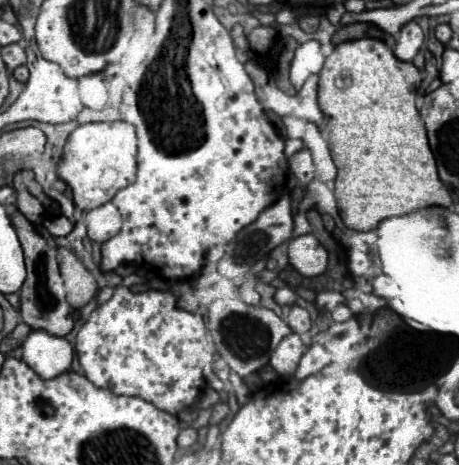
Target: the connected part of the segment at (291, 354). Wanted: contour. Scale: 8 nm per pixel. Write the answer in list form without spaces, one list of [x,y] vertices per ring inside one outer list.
[[[296,333],[284,337],[284,341],[274,349],[270,355],[270,367],[278,375],[292,375],[296,371],[296,365],[304,353],[304,345]]]

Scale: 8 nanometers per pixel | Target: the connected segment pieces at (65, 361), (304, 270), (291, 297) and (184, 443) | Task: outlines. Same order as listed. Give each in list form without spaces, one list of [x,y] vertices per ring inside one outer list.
[[[34,329],[22,343],[22,359],[42,379],[52,379],[70,369],[74,349],[64,337],[54,337],[48,331]]]
[[[314,235],[294,237],[288,245],[288,259],[292,267],[304,277],[322,275],[328,265],[328,253]]]
[[[282,287],[274,293],[274,301],[278,305],[294,305],[296,303],[296,293],[290,287]]]
[[[186,427],[186,429],[182,429],[182,431],[180,431],[180,435],[178,435],[176,443],[178,443],[178,447],[182,447],[182,449],[188,449],[188,447],[192,447],[192,445],[196,443],[196,439],[198,439],[198,433],[196,433],[196,429],[192,429],[192,427]]]

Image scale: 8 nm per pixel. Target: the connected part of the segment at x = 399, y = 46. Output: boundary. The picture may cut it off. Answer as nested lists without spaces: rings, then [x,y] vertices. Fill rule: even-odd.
[[[410,21],[402,27],[402,31],[396,37],[394,55],[402,61],[412,61],[414,55],[418,53],[418,49],[422,47],[422,41],[424,41],[424,33],[422,33],[420,25],[416,21]]]

